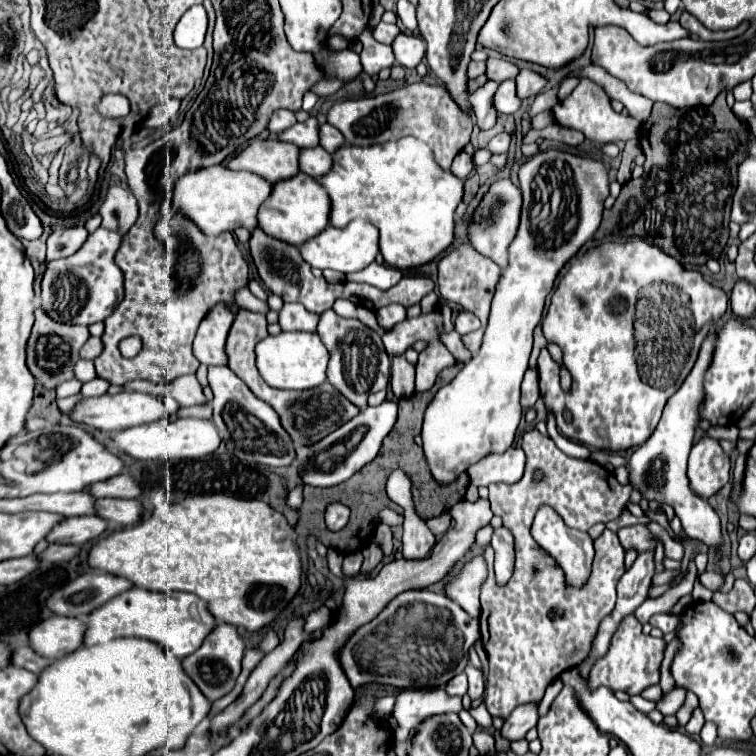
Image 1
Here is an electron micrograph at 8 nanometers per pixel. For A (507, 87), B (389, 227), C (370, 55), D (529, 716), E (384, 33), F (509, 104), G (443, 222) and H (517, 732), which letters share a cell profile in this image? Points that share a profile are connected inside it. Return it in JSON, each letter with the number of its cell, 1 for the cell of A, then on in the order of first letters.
{"A":1,"B":2,"C":3,"D":4,"E":5,"F":1,"G":2,"H":4}

